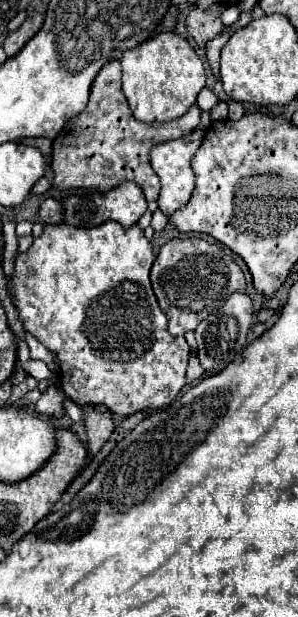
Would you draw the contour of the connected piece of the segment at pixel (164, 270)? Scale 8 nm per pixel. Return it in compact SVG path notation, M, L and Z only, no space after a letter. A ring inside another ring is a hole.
M177 238L161 246L151 268L153 292L169 320L169 334L179 336L195 330L201 320L225 304L233 292L245 292L245 276L225 250L203 238Z

